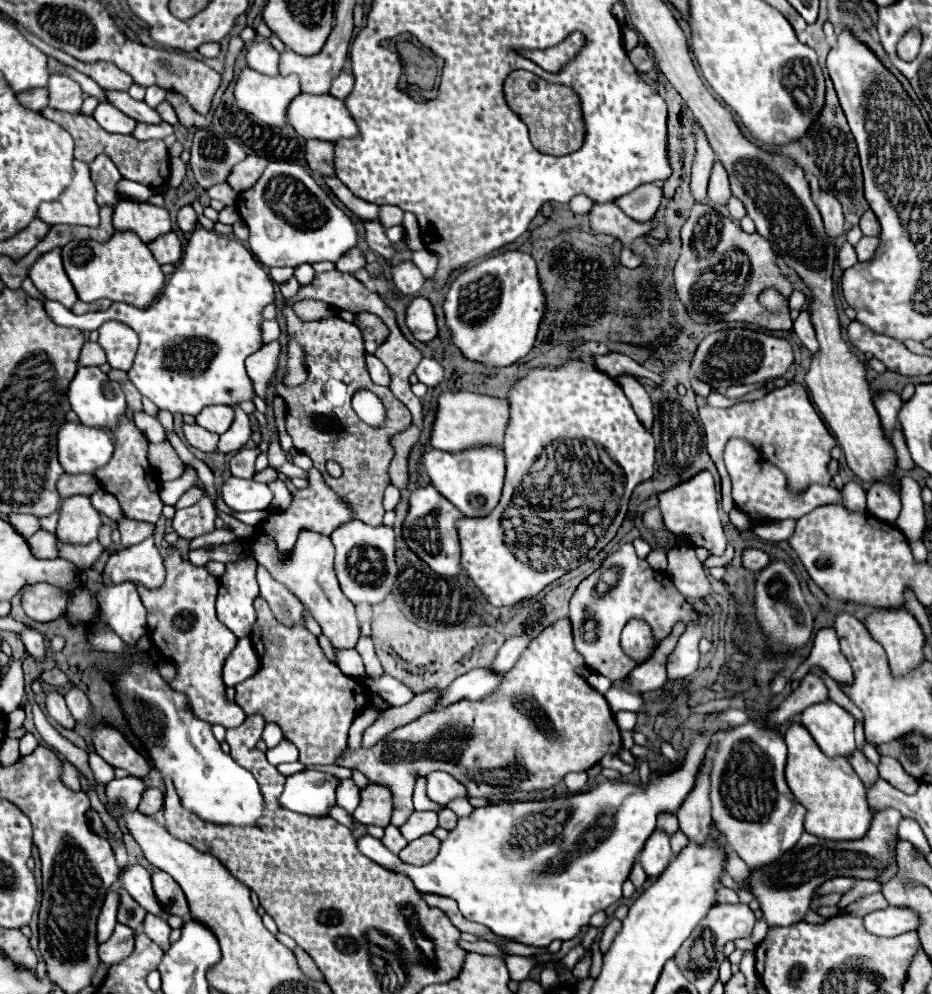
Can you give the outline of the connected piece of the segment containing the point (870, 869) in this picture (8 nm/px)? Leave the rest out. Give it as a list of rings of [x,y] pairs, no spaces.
[[[892,807],[878,811],[870,823],[868,835],[864,835],[864,839],[858,839],[856,843],[828,843],[828,839],[816,839],[810,833],[802,833],[800,841],[790,851],[786,851],[780,859],[776,859],[770,865],[750,869],[748,885],[744,887],[738,885],[738,887],[750,891],[758,899],[768,929],[788,927],[792,923],[798,923],[810,909],[814,891],[824,881],[832,877],[874,879],[882,869],[890,865],[890,841],[898,831],[900,819],[902,819],[900,811]]]

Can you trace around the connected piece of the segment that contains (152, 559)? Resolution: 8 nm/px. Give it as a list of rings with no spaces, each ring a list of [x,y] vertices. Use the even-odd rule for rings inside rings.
[[[148,537],[138,545],[114,553],[102,577],[104,585],[138,581],[148,589],[156,589],[164,583],[164,573],[164,559],[154,545],[154,537]]]

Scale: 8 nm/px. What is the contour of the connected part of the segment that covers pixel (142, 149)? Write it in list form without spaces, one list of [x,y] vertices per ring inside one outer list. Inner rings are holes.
[[[44,107],[40,113],[46,119],[50,119],[50,121],[58,123],[60,127],[64,127],[74,137],[74,159],[90,163],[90,161],[94,161],[96,155],[104,153],[112,159],[112,163],[118,167],[118,171],[124,179],[142,183],[142,185],[146,185],[146,187],[150,187],[156,192],[167,187],[168,177],[170,177],[170,161],[168,161],[170,155],[168,155],[168,149],[166,149],[164,141],[160,141],[160,139],[138,141],[132,135],[108,133],[96,123],[96,119],[92,115],[84,115],[82,111],[72,115],[72,113],[66,113],[66,111],[56,111],[52,107]],[[162,163],[164,163],[164,171],[162,171]]]

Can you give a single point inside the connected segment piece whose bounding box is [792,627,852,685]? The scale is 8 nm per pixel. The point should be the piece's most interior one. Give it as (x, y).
(826, 653)

